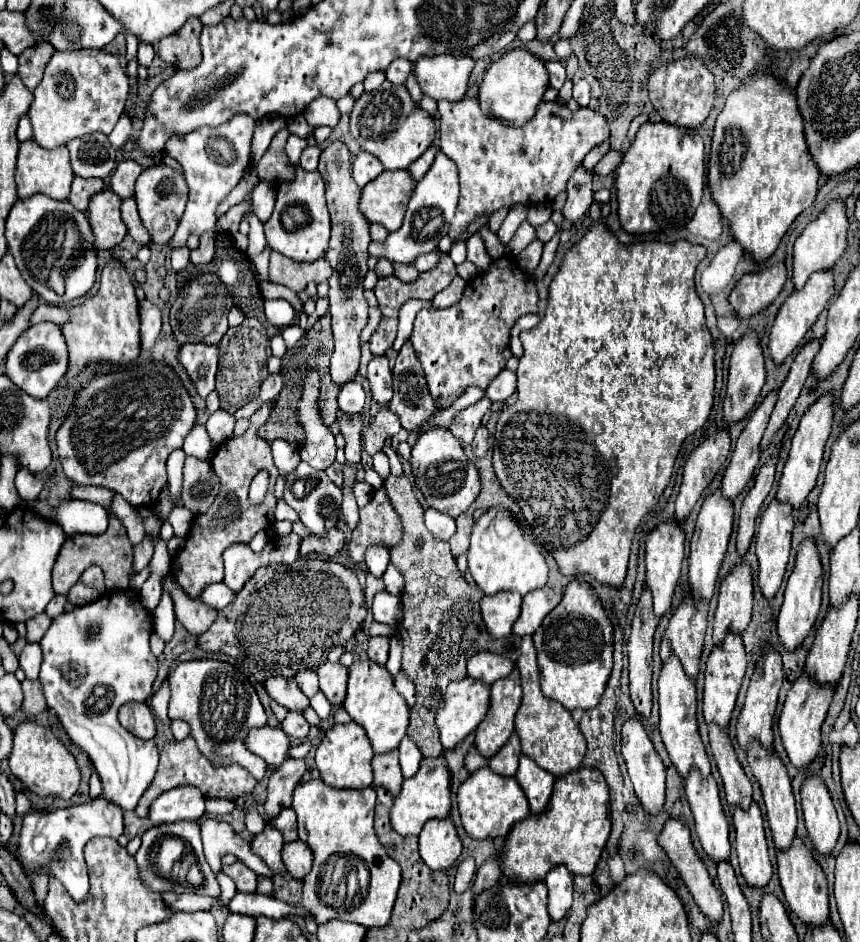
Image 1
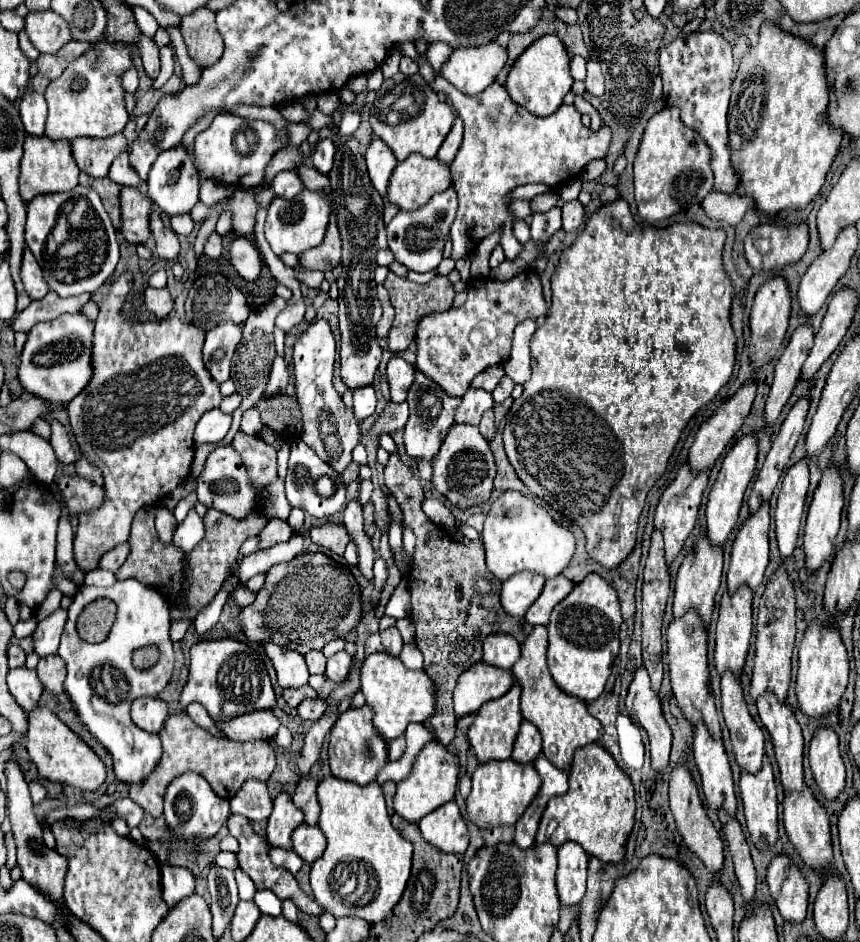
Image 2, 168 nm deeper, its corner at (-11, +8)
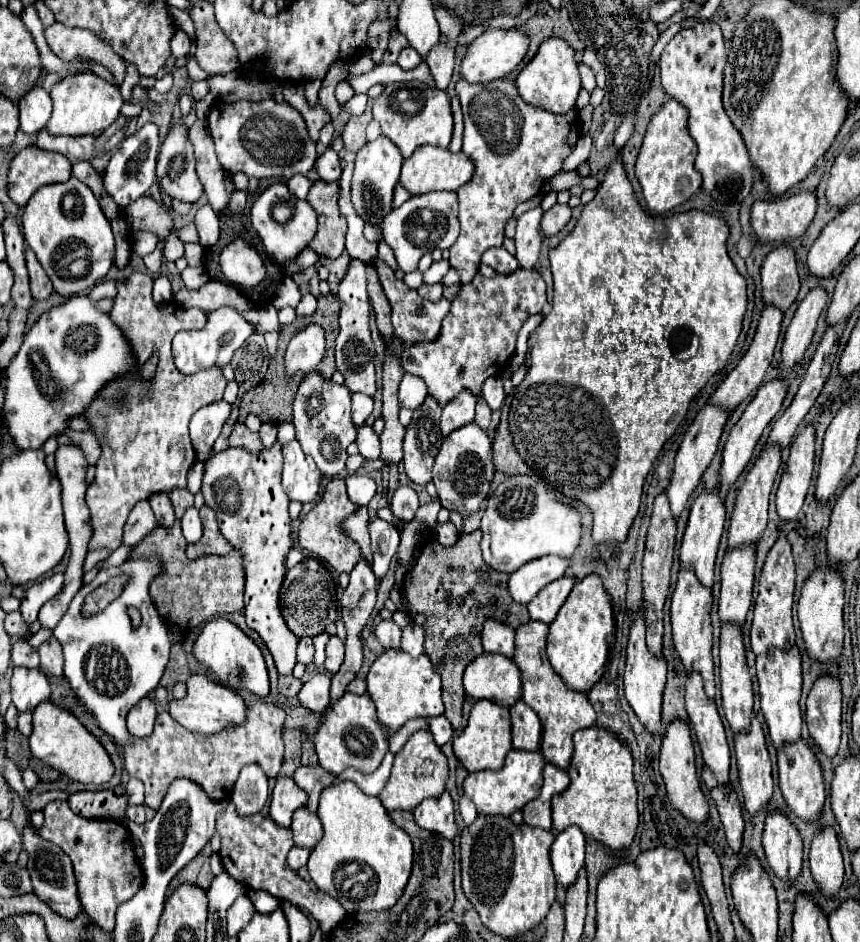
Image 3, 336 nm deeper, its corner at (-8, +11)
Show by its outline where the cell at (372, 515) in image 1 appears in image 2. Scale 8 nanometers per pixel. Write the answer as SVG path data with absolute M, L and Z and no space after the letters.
M364 504L364 528L366 528L366 534L368 536L374 536L374 508L372 504Z

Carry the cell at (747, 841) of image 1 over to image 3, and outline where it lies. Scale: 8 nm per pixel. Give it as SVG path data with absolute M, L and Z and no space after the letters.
M755 717L747 735L735 735L735 755L745 809L751 817L755 817L757 813L767 811L773 795L771 761L765 745L765 735Z

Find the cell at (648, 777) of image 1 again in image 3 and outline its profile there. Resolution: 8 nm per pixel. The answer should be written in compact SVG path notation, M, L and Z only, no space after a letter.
M639 613L631 625L631 635L629 635L629 645L627 645L627 667L625 667L623 683L625 683L625 699L629 701L631 709L639 717L639 721L649 729L649 733L657 733L661 729L661 697L663 697L663 687L665 687L665 675L667 675L667 665L665 665L663 655L659 659L655 659L647 651L643 613Z

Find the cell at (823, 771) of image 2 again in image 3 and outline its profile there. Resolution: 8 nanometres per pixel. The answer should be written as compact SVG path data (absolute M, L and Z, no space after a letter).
M819 677L807 697L805 721L819 751L833 759L841 741L841 683L839 677Z

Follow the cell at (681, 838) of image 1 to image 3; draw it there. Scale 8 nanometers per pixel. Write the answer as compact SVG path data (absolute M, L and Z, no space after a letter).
M673 721L667 727L667 733L663 737L661 755L659 755L659 771L663 775L667 795L671 799L671 805L689 821L693 823L705 823L709 819L709 805L701 793L699 781L697 781L697 769L695 769L695 751L691 741L691 731L683 721Z

